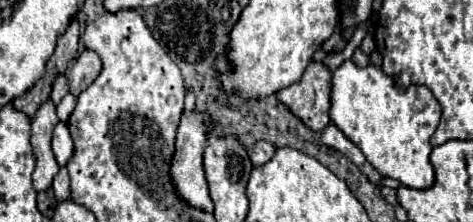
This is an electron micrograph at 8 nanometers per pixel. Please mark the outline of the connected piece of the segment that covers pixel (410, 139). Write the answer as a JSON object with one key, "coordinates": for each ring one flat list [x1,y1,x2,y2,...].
{"coordinates":[[345,60,333,72,331,122,365,154,367,162,381,174,409,188,429,188,435,182,429,154,433,132,441,120,441,106,425,86,399,90,391,76,373,64,359,68]]}

